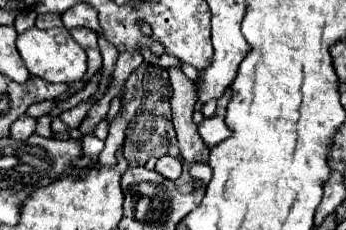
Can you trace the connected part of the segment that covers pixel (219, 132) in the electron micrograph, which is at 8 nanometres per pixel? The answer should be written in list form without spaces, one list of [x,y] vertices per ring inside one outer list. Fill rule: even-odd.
[[[227,89],[227,93],[217,101],[217,113],[215,113],[215,117],[213,119],[205,119],[199,125],[199,135],[203,137],[203,141],[209,147],[213,147],[219,141],[223,141],[225,137],[229,137],[229,127],[225,125],[225,107],[229,103],[229,97],[231,97],[231,89]]]

